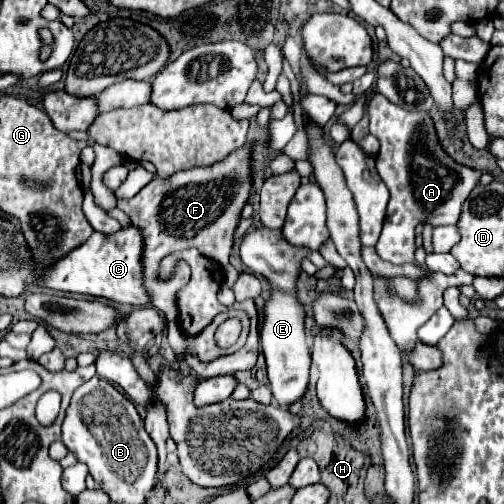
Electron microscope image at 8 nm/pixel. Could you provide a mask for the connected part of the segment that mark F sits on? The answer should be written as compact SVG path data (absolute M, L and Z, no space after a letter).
M249 144L241 152L233 152L229 160L213 164L209 168L191 168L173 174L171 178L153 178L141 192L133 198L119 198L117 208L123 210L131 226L135 226L143 236L143 286L151 298L151 306L163 312L167 318L177 318L177 292L187 284L187 280L167 280L159 282L155 270L159 260L167 254L197 248L203 256L219 262L221 266L229 264L229 254L233 246L233 232L239 220L239 212L249 200L251 176L249 176Z

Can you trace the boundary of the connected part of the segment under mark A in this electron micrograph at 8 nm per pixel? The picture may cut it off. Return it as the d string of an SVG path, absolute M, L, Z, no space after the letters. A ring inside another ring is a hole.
M375 94L369 104L369 132L381 142L377 154L377 172L391 192L387 222L393 220L393 216L403 226L409 222L409 236L407 230L403 230L403 236L379 236L375 250L383 260L393 264L413 262L415 226L419 222L429 222L431 226L455 224L461 214L461 206L469 192L477 186L481 172L453 162L441 150L435 136L435 126L427 112L407 112L381 94Z

